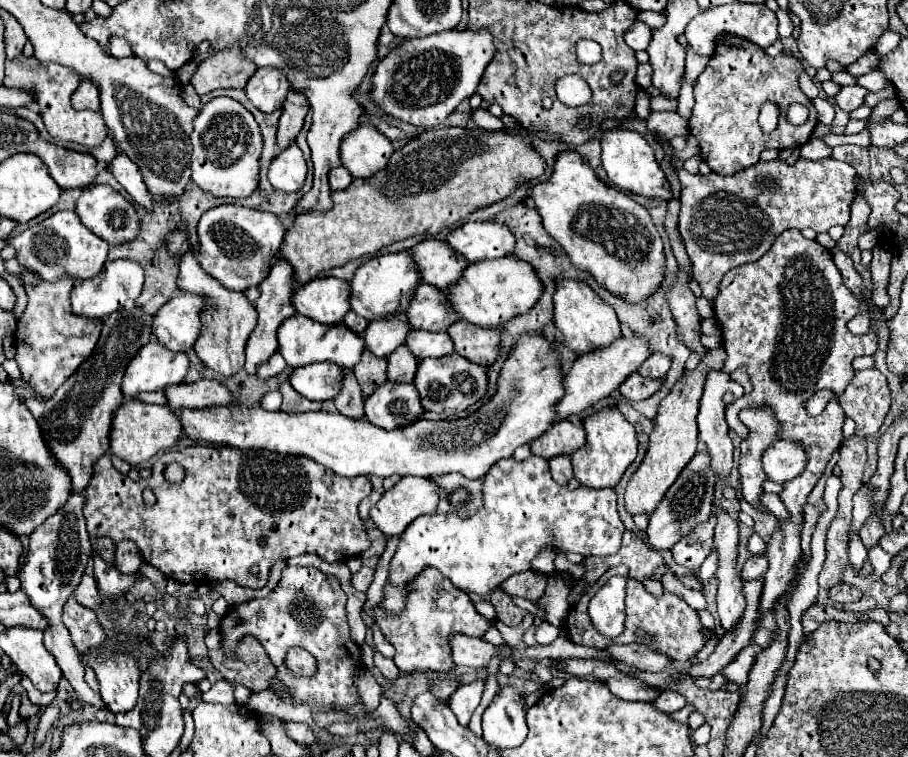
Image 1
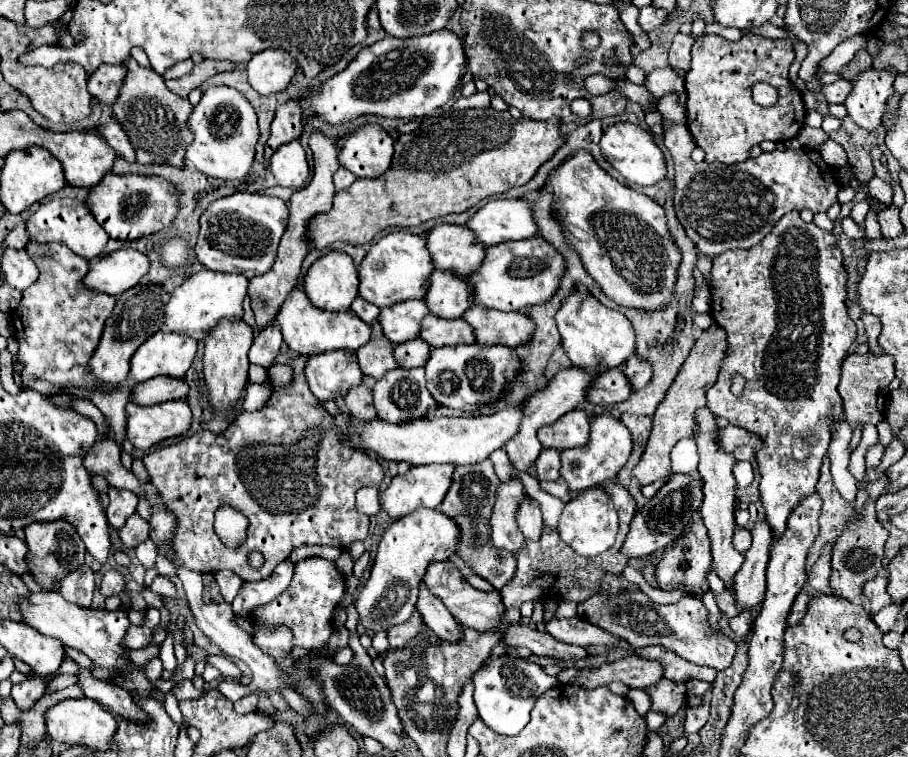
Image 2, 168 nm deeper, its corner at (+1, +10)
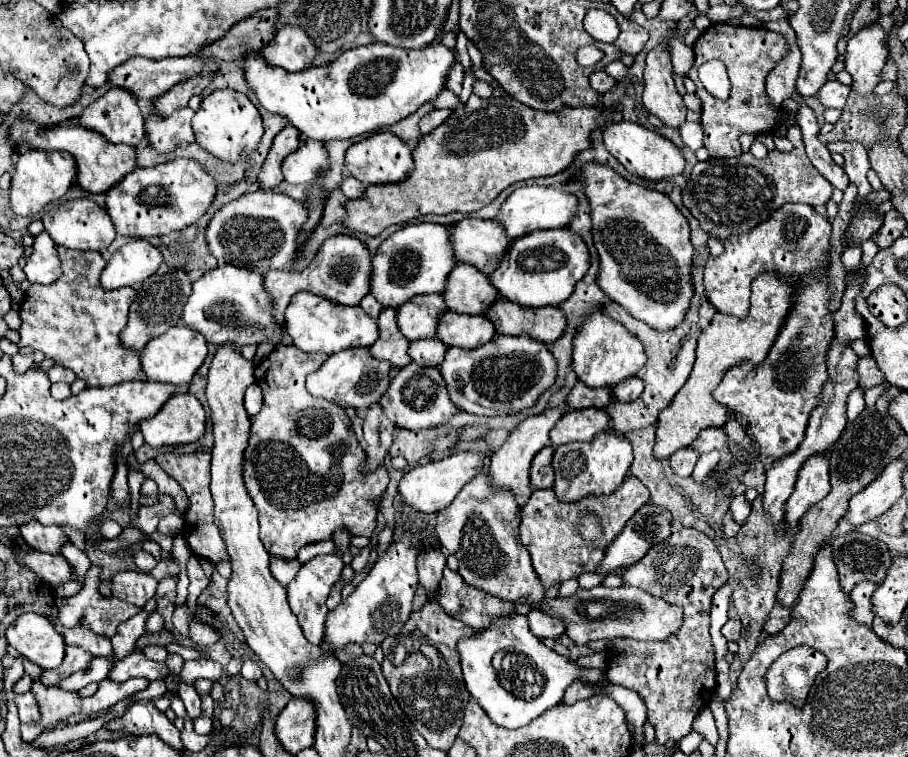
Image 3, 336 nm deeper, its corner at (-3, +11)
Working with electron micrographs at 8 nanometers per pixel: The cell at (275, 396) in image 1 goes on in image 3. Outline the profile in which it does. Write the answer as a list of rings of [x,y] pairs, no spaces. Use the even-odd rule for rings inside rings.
[[[256,383],[246,389],[244,407],[246,407],[248,415],[256,415],[256,413],[262,409],[262,391],[260,391],[260,387],[258,387]]]

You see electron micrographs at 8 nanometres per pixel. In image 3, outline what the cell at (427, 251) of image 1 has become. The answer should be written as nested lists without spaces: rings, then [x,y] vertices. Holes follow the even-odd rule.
[[[462,219],[452,229],[452,243],[458,261],[478,267],[484,275],[490,275],[502,261],[502,255],[510,247],[512,239],[504,233],[504,227],[496,219]]]

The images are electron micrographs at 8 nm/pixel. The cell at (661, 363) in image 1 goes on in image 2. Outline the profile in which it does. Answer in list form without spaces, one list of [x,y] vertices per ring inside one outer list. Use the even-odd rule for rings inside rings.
[[[636,354],[632,358],[628,358],[624,372],[632,384],[632,390],[640,390],[652,378],[652,366],[648,366],[648,362],[644,362],[644,358],[640,358]]]

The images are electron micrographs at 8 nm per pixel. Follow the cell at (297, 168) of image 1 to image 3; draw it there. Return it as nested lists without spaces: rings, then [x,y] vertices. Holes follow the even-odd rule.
[[[306,141],[282,163],[284,179],[292,185],[310,185],[328,171],[328,153],[320,141]]]

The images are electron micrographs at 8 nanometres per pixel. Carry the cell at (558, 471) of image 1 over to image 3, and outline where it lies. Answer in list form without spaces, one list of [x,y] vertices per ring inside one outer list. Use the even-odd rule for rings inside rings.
[[[544,447],[536,453],[530,467],[530,485],[532,489],[548,489],[554,485],[554,471],[552,471],[552,453],[554,447]]]

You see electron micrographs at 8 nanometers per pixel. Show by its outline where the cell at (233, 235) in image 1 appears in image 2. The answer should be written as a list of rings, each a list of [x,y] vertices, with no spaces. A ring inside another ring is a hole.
[[[236,192],[232,196],[218,198],[208,206],[200,218],[200,236],[194,252],[202,266],[214,272],[244,274],[254,278],[272,268],[276,260],[278,242],[288,224],[288,206],[280,198]]]

